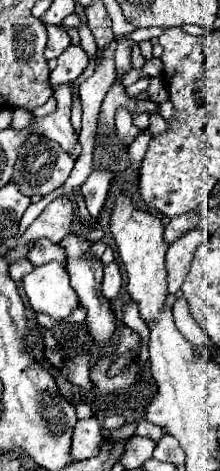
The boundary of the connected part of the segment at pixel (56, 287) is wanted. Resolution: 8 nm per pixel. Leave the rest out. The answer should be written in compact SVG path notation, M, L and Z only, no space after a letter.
M58 261L34 267L22 279L22 285L32 309L38 313L48 313L58 321L62 321L78 307L78 297L70 287L66 267Z

